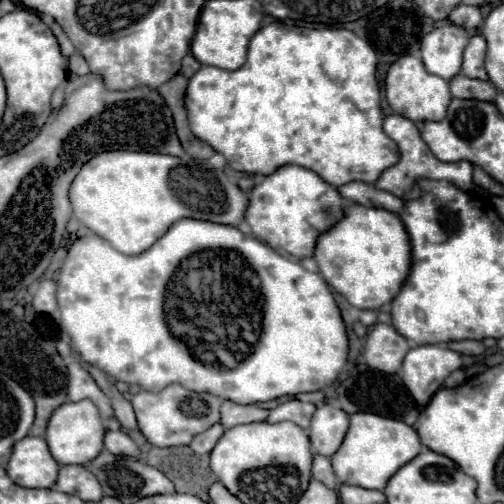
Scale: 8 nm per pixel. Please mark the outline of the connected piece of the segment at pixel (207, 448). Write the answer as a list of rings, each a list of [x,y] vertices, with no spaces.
[[[214,424],[214,426],[208,428],[206,432],[196,434],[188,446],[190,446],[196,454],[210,454],[222,434],[224,434],[224,428],[222,428],[220,424]]]

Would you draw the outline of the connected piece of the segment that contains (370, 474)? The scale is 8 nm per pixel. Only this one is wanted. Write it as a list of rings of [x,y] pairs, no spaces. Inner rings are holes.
[[[356,412],[350,414],[348,418],[350,418],[350,426],[344,436],[344,444],[330,458],[336,476],[344,484],[382,490],[384,484],[392,478],[392,474],[422,450],[416,430],[404,424],[402,420],[378,416],[372,412]]]

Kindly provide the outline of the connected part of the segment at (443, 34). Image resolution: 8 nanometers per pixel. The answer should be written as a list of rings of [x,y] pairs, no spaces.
[[[456,24],[434,28],[422,38],[422,62],[430,74],[450,80],[460,72],[468,32]]]

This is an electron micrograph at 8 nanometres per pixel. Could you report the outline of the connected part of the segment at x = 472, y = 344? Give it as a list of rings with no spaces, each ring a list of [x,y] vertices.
[[[460,340],[460,342],[448,342],[446,348],[452,348],[454,352],[468,354],[468,356],[482,356],[484,354],[484,344],[478,340]]]

